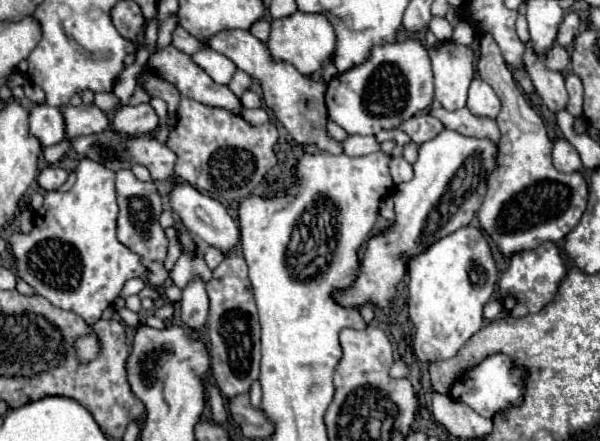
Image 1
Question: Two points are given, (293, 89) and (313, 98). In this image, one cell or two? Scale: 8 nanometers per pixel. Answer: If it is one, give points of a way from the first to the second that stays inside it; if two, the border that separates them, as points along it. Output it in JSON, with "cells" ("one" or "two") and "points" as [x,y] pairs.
{"cells":"one","points":[[303,89]]}

